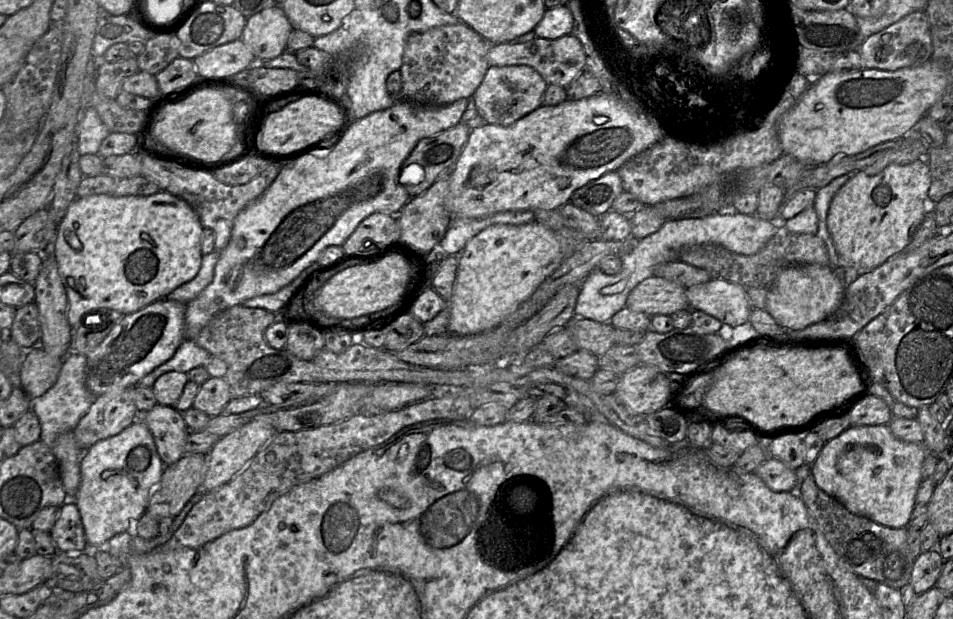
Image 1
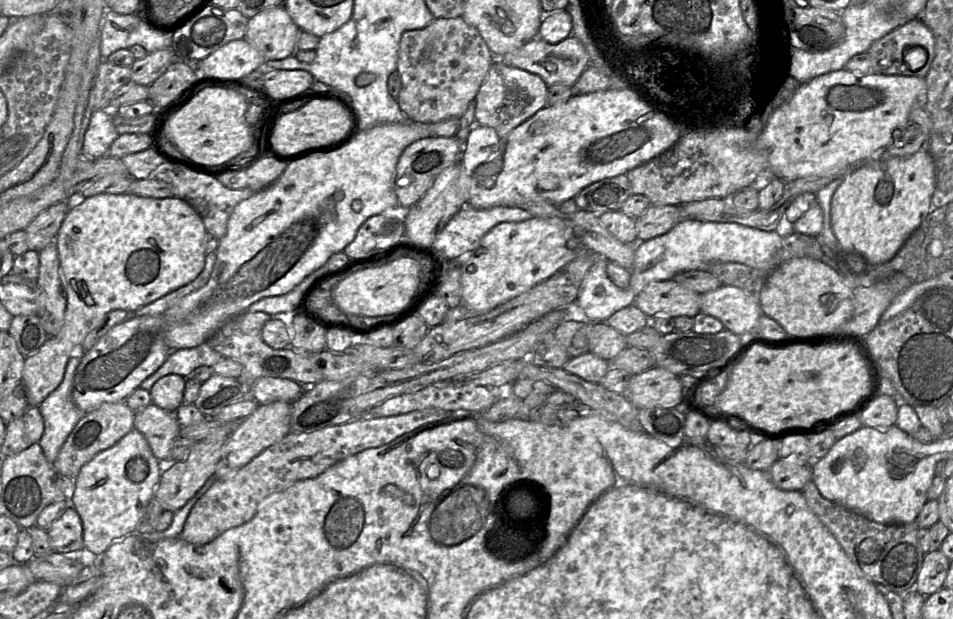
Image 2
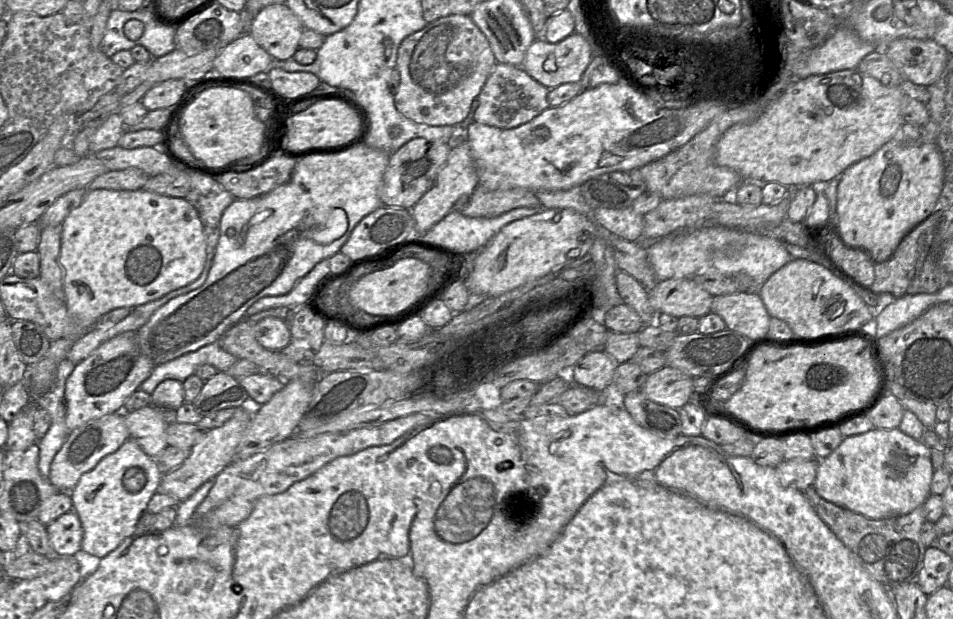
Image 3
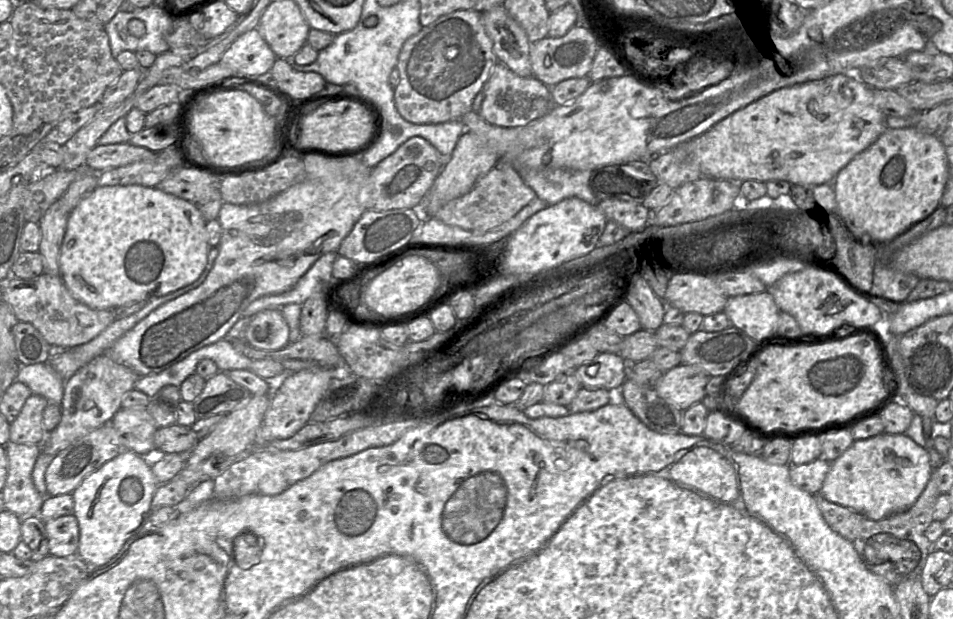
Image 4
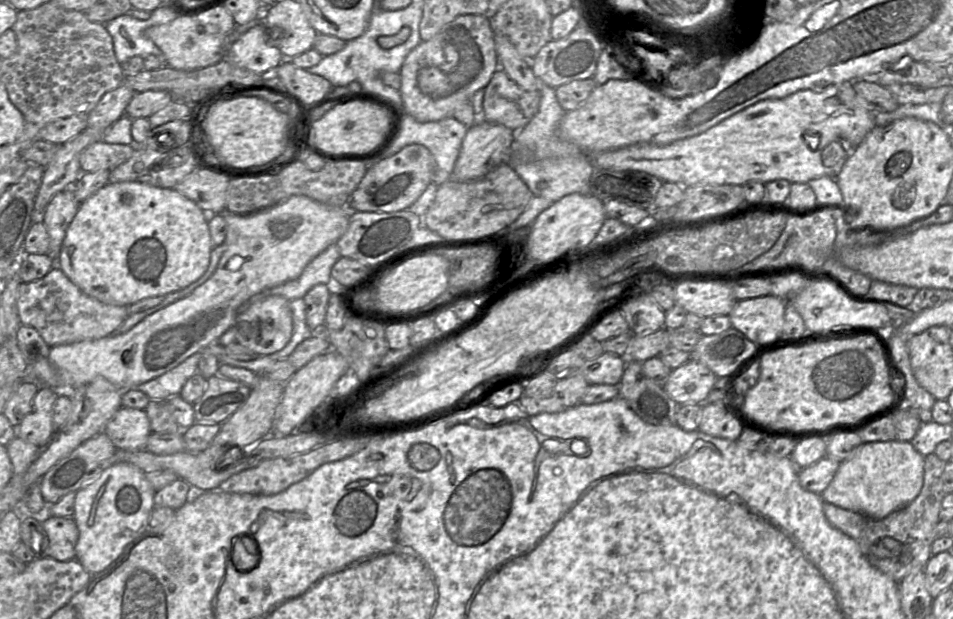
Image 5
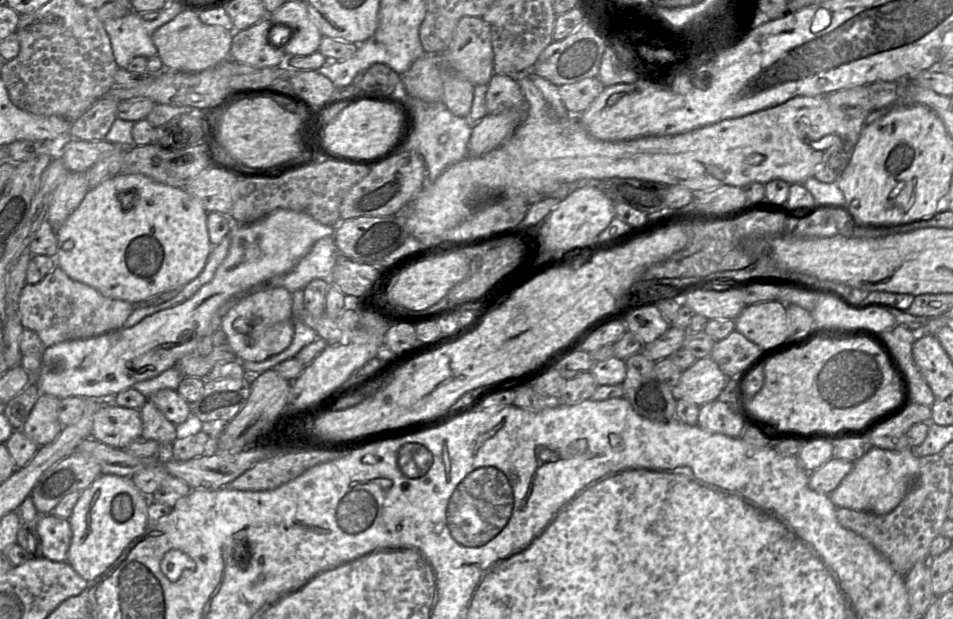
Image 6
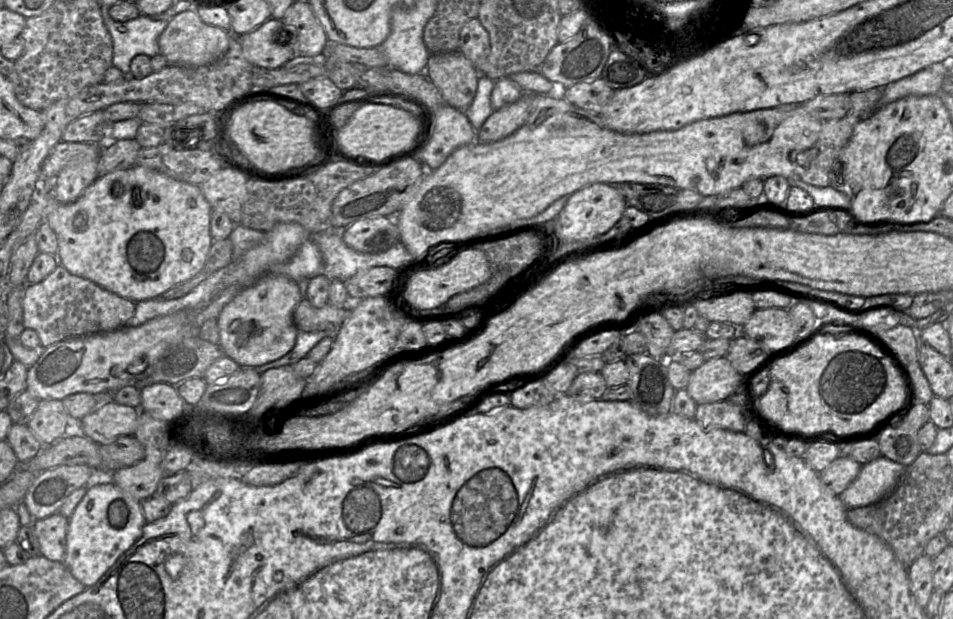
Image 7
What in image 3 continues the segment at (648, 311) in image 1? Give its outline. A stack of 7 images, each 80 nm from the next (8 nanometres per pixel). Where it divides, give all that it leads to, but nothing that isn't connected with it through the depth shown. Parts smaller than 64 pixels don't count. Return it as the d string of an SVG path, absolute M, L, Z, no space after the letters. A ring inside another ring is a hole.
M690 278L658 281L649 291L649 303L656 314L666 313L677 318L707 315L711 312L713 298Z

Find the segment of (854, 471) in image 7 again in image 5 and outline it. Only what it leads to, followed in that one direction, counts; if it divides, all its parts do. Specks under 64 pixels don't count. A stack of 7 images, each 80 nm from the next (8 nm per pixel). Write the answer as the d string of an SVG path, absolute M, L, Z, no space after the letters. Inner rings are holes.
M824 457L812 465L798 469L801 487L809 492L821 494L832 481L839 464L832 458Z

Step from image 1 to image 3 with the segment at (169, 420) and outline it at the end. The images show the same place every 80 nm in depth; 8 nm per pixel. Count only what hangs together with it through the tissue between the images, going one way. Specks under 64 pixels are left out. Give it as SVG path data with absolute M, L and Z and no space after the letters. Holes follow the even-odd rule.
M149 405L124 414L128 439L134 441L146 455L157 461L168 446L166 429L169 422L162 416L160 409Z

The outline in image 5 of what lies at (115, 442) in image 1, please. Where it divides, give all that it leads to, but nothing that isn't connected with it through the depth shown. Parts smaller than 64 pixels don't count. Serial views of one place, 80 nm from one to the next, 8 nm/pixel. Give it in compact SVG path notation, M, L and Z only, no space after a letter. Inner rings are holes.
M115 462L75 493L72 516L78 529L75 559L88 573L97 574L106 569L122 554L126 545L147 529L155 508L155 491L138 467Z

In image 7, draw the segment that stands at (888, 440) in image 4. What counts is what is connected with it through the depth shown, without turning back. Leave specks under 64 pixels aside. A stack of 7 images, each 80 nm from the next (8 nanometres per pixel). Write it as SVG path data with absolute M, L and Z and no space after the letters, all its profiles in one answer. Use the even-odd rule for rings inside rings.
M880 456L861 467L858 476L839 498L847 509L879 502L894 491L906 467Z

